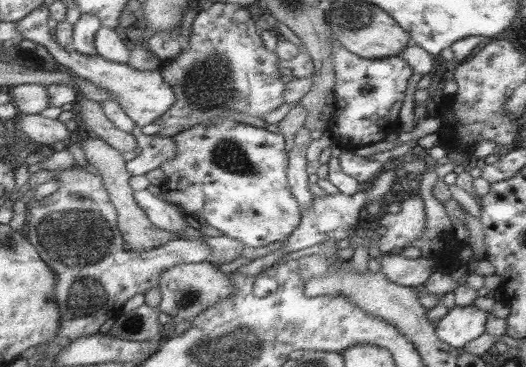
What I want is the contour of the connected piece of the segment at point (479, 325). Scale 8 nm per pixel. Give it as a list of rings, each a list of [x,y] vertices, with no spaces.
[[[454,305],[434,323],[434,336],[453,348],[461,348],[484,332],[487,314],[472,305]]]

